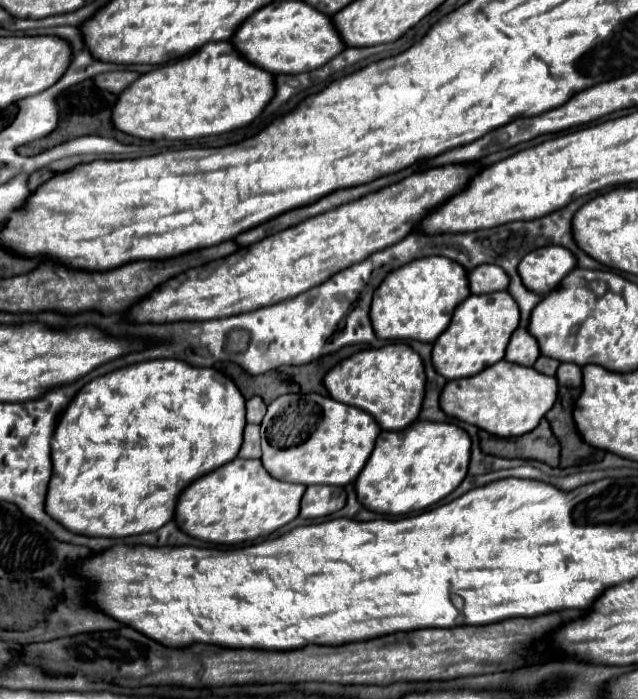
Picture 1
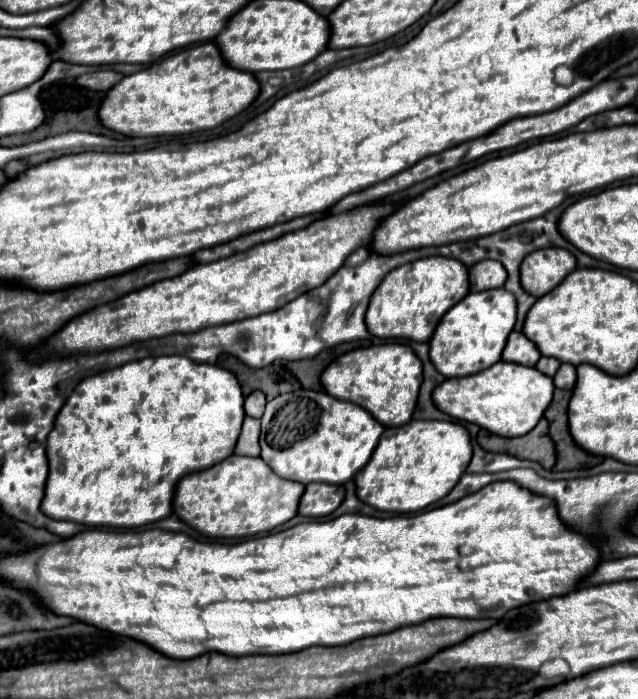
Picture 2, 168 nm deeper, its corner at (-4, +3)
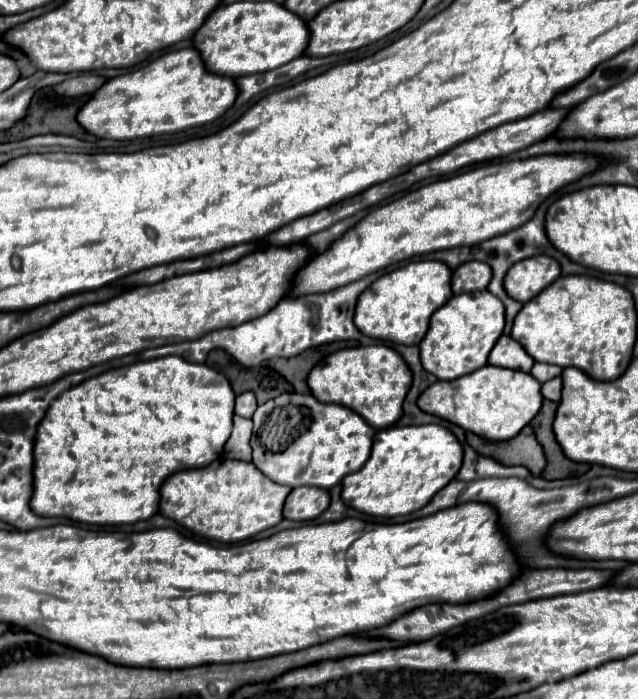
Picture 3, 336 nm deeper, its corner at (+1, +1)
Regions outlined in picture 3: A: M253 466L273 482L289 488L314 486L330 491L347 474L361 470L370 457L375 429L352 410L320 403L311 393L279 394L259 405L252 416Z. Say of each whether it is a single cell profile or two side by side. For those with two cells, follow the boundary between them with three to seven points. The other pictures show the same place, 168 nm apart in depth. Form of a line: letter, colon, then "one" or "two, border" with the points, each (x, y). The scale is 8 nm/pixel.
A: one

